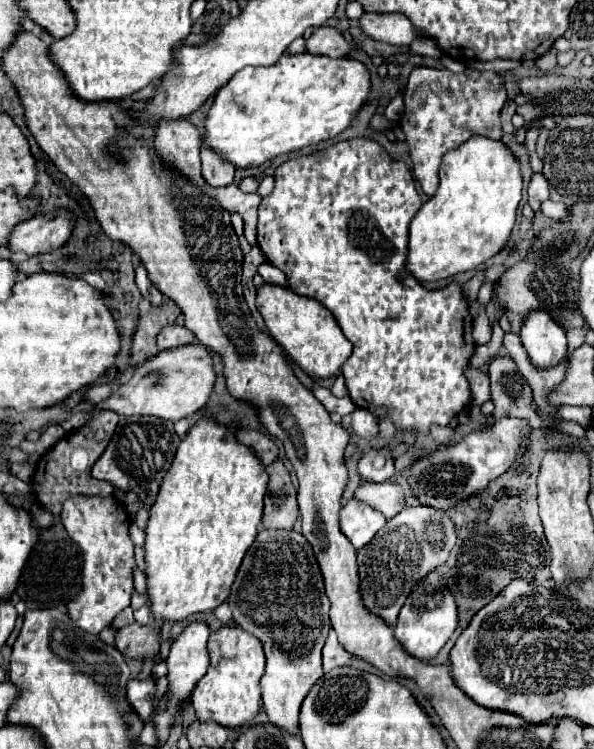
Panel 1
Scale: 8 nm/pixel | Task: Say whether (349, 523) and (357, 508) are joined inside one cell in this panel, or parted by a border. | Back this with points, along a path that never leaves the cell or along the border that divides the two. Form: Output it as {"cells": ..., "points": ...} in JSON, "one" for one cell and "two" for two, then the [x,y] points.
{"cells":"one","points":[[357,519]]}

